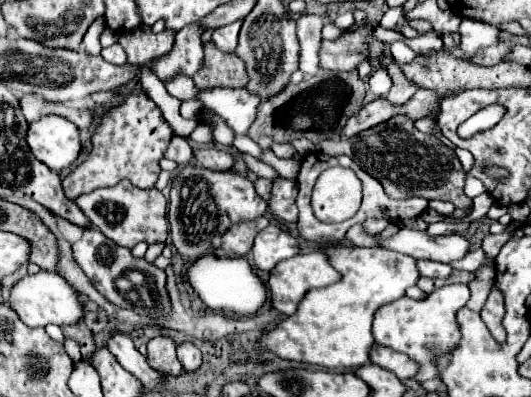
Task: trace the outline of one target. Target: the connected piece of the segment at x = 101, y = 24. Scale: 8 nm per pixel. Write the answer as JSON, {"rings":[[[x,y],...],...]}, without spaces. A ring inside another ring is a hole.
{"rings":[[[104,16],[96,18],[90,25],[82,40],[82,44],[87,53],[100,55],[102,47],[99,41],[99,35],[101,35],[105,27]]]}

